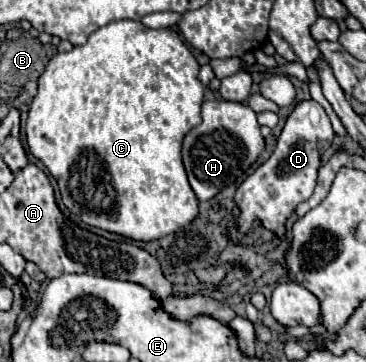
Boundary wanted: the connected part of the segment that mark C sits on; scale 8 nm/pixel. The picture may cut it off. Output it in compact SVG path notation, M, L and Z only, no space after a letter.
M115 20L109 22L107 26L95 30L89 40L81 46L75 46L71 52L57 52L49 64L45 66L43 74L39 76L39 88L37 94L29 106L29 118L25 124L25 134L27 134L27 144L29 150L35 158L39 158L47 170L51 172L51 176L57 180L61 196L63 196L63 204L79 216L85 224L89 226L97 226L103 228L107 232L115 232L133 240L157 240L165 234L171 234L183 226L187 226L195 216L197 216L197 198L193 196L193 190L187 182L187 174L181 162L181 140L183 136L201 122L199 116L199 108L203 104L203 90L205 86L199 80L199 62L195 60L195 56L191 54L191 50L187 48L187 44L181 40L181 36L171 30L171 28L147 28L137 22L137 20Z

